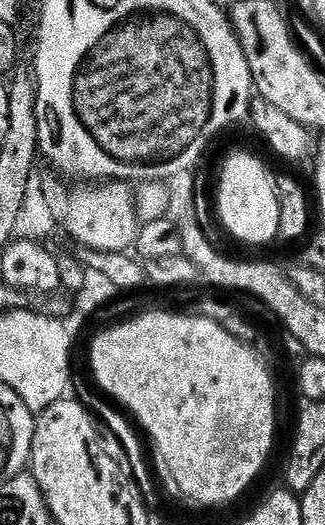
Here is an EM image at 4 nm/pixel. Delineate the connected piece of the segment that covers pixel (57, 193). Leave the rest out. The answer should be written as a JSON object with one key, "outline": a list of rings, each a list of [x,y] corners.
{"outline":[[[108,181],[100,183],[93,190],[91,186],[77,188],[62,188],[59,184],[50,183],[46,189],[49,196],[49,204],[54,214],[58,227],[64,230],[75,240],[80,247],[99,251],[124,252],[130,251],[137,242],[141,221],[137,213],[137,203],[132,187],[124,181]]]}

